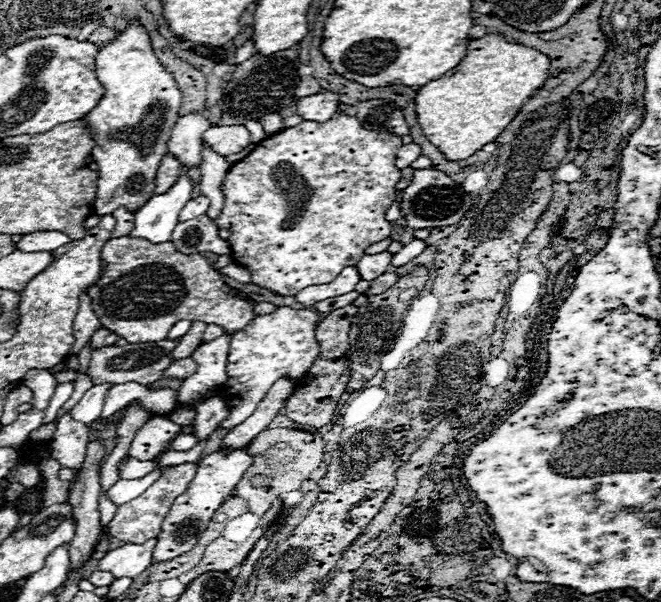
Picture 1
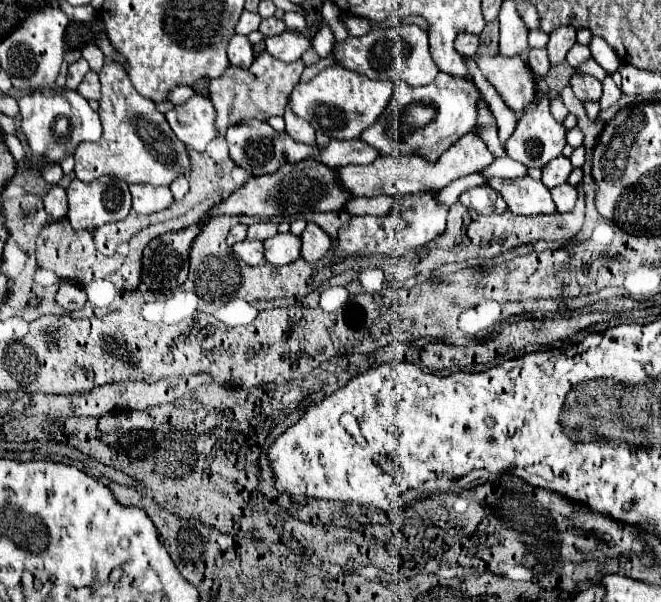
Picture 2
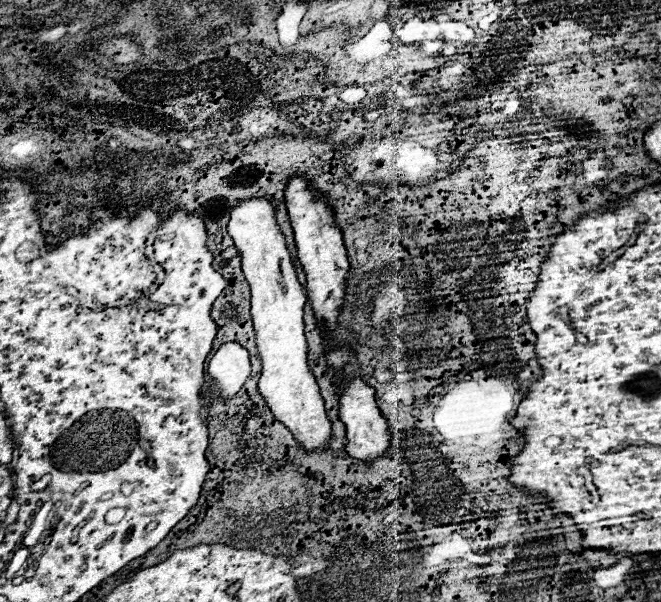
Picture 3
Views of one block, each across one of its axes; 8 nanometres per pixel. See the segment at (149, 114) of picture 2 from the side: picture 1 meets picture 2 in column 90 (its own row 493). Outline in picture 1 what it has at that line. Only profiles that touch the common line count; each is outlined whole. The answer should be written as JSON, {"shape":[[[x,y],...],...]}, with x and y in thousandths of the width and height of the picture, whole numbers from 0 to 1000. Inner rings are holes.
{"shape":[[[293,767],[248,777],[248,787],[239,794],[239,801],[230,804],[212,827],[191,834],[188,841],[179,841],[172,864],[163,870],[163,890],[179,894],[179,897],[191,897],[191,900],[203,900],[203,904],[218,904],[221,897],[239,890],[242,870],[251,860],[251,854],[257,850],[260,834],[266,831],[266,824],[272,824],[281,814],[284,801],[293,794],[293,784],[297,784]]]}

